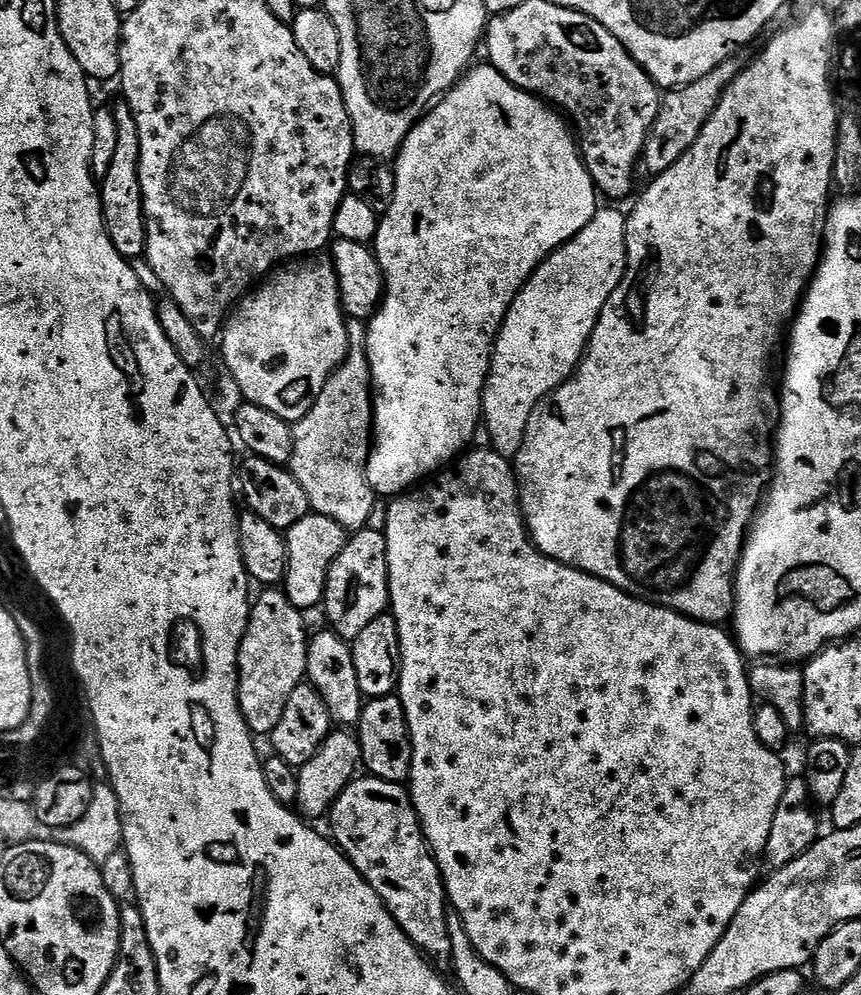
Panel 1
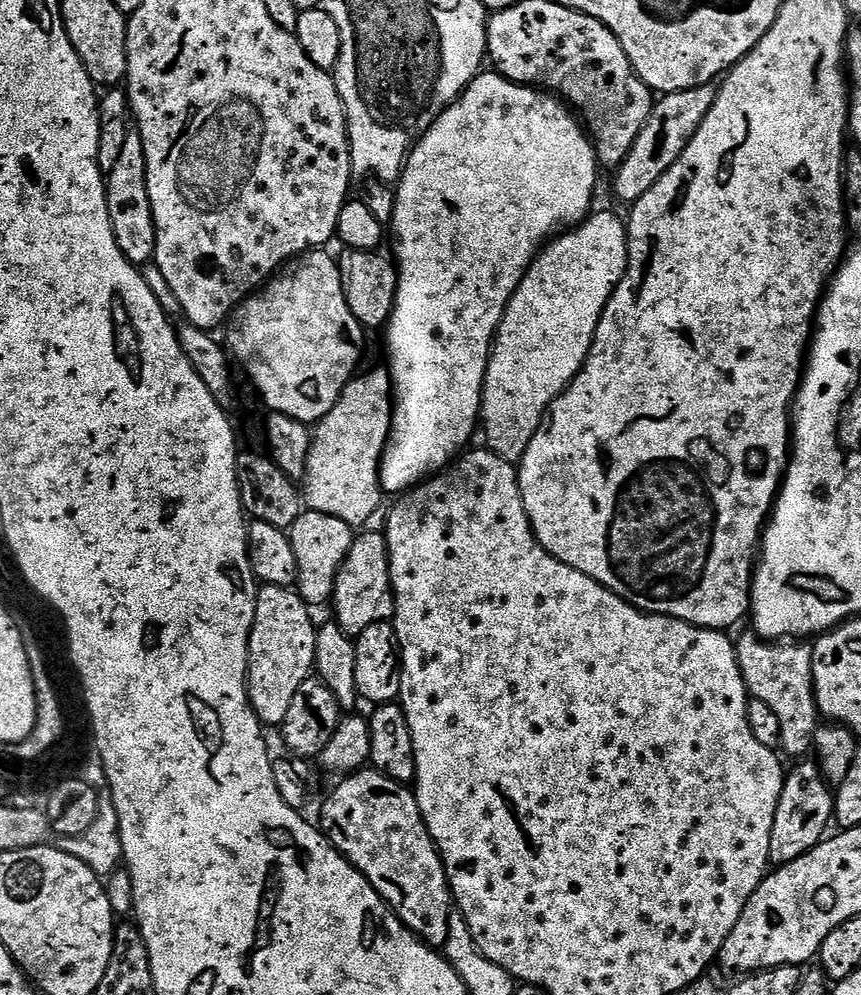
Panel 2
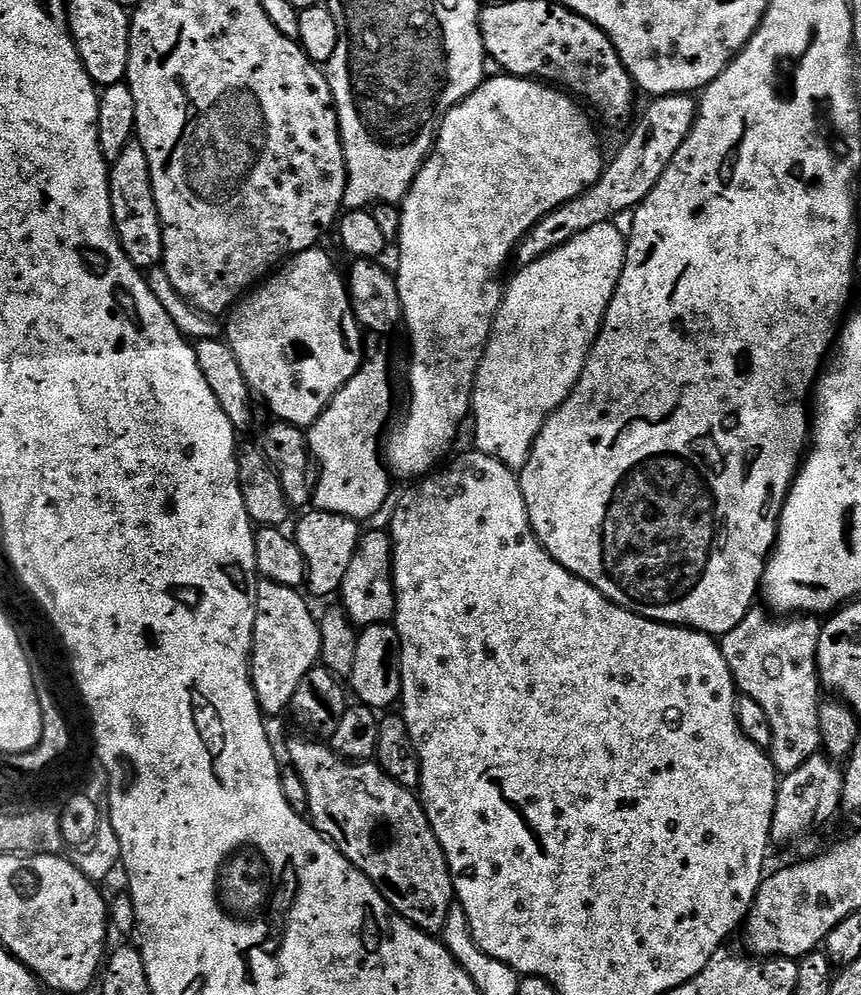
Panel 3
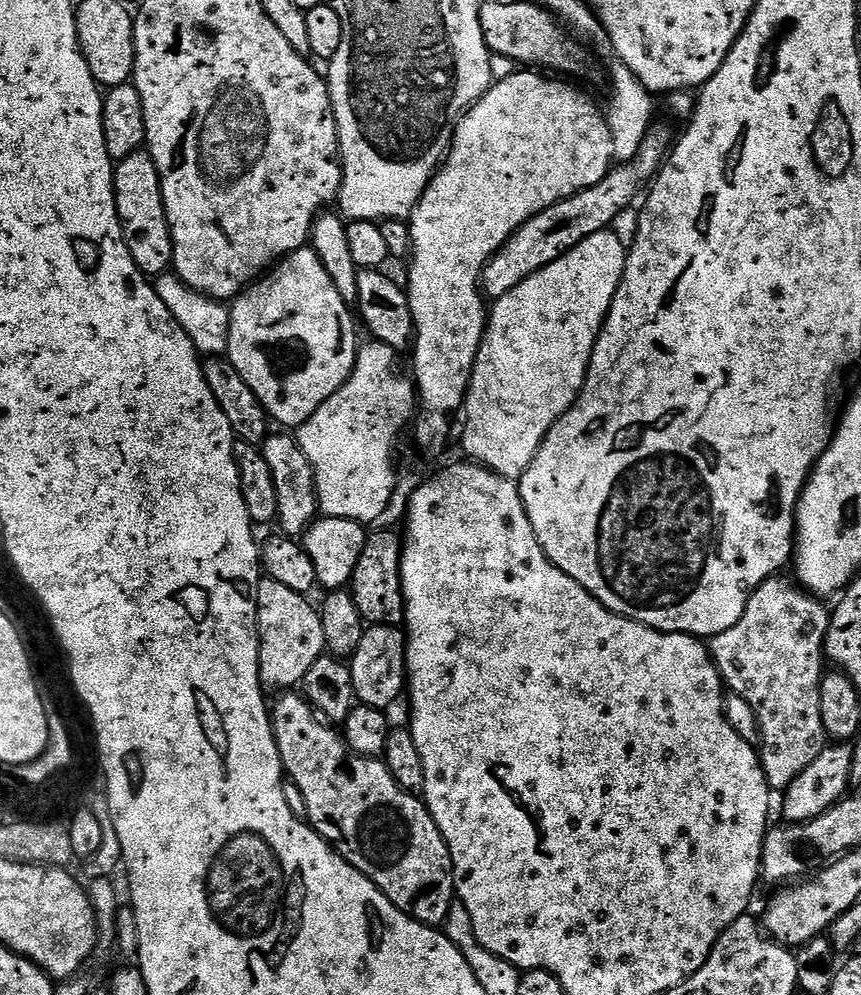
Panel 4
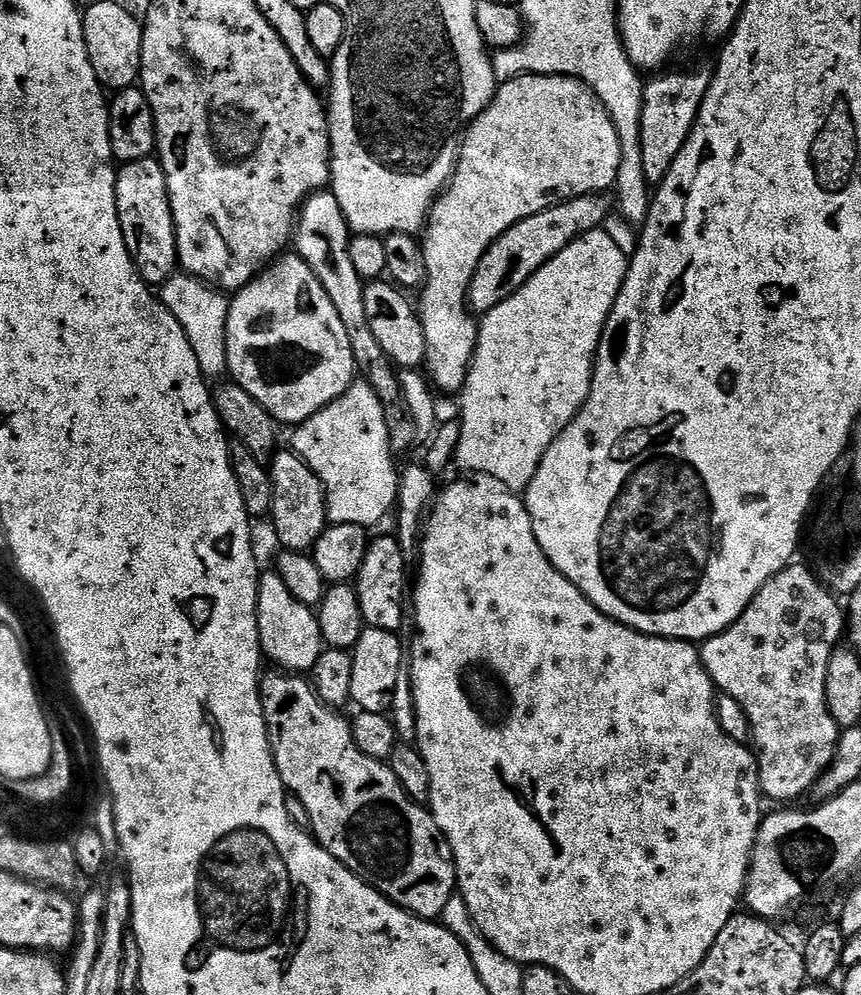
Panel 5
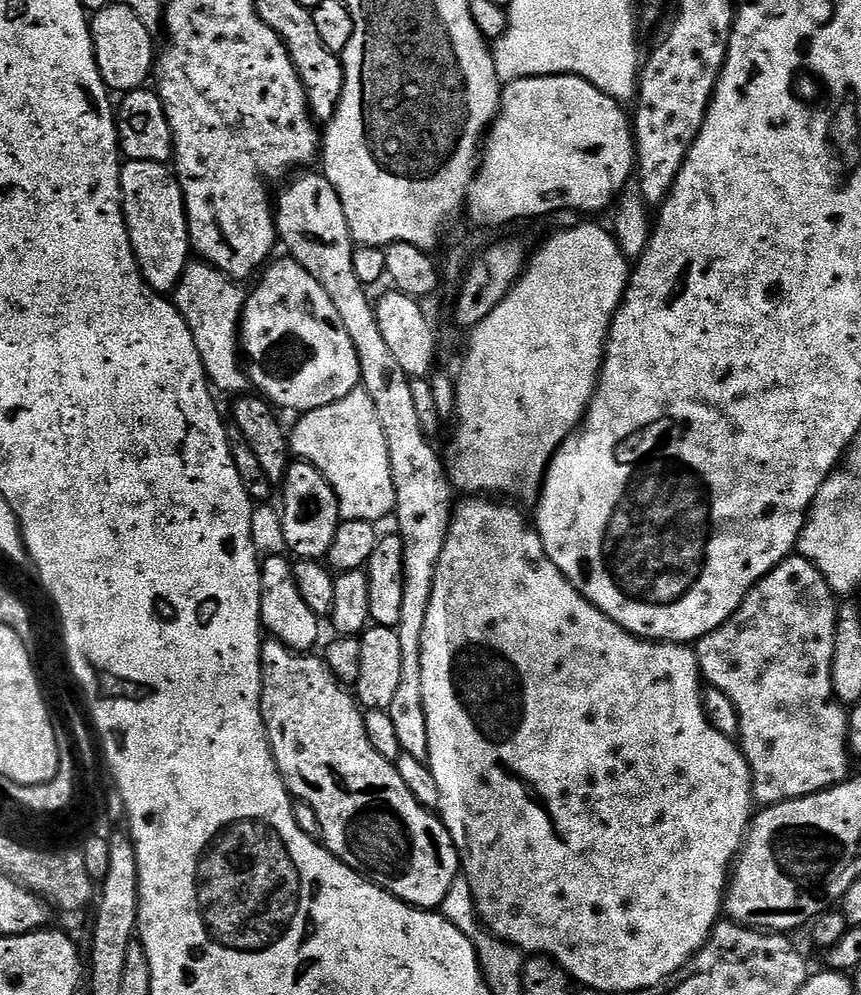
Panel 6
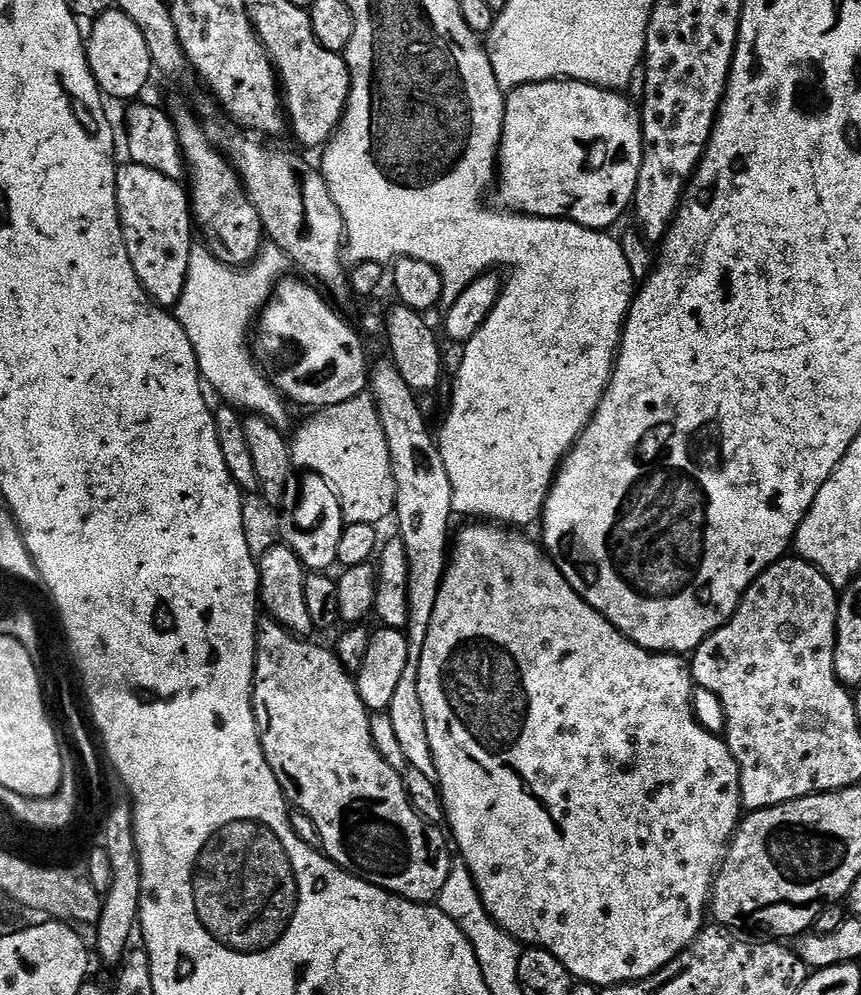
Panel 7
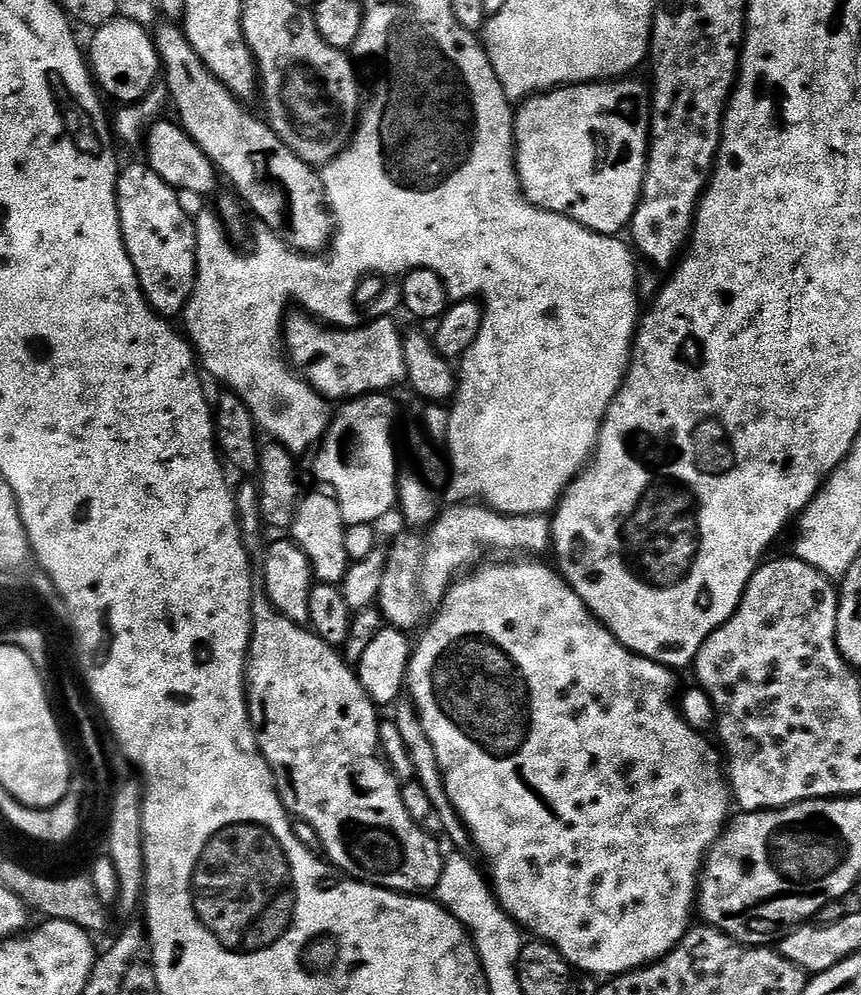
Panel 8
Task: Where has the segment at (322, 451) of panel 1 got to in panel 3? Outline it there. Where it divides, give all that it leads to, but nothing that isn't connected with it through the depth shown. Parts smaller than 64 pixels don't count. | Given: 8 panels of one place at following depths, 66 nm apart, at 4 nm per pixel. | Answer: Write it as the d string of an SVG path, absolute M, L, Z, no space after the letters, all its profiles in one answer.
M384 352L367 353L360 365L359 372L342 386L342 390L328 403L322 417L324 424L324 469L320 472L320 481L314 484L314 504L319 511L345 516L357 522L365 522L376 516L388 500L388 476L385 457L382 455L384 431L388 428L388 419L392 416L392 360Z

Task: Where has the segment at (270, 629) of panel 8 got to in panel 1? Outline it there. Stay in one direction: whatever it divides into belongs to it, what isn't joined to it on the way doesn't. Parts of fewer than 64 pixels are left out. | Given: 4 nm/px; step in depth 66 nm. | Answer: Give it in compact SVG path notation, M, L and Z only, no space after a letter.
M361 775L333 802L331 820L330 836L336 847L379 894L406 938L410 938L437 969L451 969L450 908L446 903L444 879L428 847L428 838L412 805L409 789L377 776Z

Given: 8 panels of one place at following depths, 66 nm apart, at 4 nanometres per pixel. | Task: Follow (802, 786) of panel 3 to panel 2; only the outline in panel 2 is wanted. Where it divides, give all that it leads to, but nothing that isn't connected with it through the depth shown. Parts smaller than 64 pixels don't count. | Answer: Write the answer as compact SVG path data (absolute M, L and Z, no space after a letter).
M800 762L796 769L789 771L784 777L782 786L782 798L778 798L778 810L774 810L774 830L770 830L770 854L769 861L779 866L794 862L794 858L802 858L820 841L825 839L834 817L833 785L827 784L820 768L814 762Z

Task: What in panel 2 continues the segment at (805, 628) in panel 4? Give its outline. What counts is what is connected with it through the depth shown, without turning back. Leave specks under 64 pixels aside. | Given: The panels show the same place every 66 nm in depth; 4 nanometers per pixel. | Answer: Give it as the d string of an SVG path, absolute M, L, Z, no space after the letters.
M749 634L749 636L742 637L741 640L737 639L735 645L738 666L742 670L742 678L748 687L749 697L758 702L766 702L766 706L770 706L770 711L778 718L778 727L782 729L779 751L785 757L787 757L786 755L800 756L796 758L807 757L804 755L807 752L809 755L813 751L812 743L818 727L816 699L812 689L812 644L808 642L773 642L765 640L763 636Z

